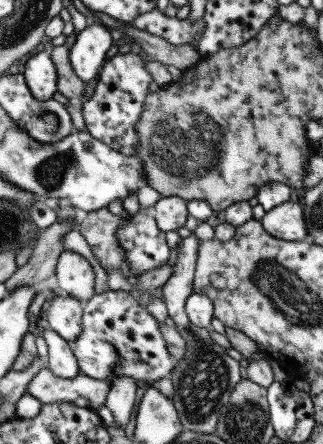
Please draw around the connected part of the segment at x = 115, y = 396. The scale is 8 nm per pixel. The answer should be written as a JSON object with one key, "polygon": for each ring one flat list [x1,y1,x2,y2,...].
{"polygon":[[120,376,114,378,109,384,109,390,103,403,112,413,116,426,125,426,130,419,132,407,134,407,134,399,138,384,128,376]]}

